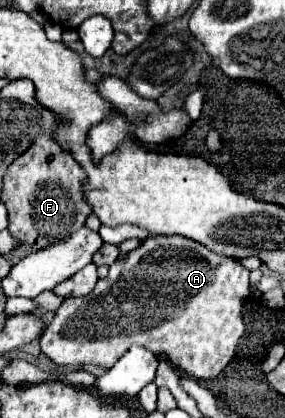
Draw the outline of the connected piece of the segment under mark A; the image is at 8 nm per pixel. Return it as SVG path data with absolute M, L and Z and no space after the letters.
M156 236L142 242L140 248L122 254L110 266L106 278L100 278L94 290L80 298L66 298L56 310L52 324L40 336L42 352L58 366L100 366L108 370L132 346L146 346L158 356L164 356L172 366L208 380L226 368L234 358L238 340L244 334L242 302L250 294L248 274L240 262L224 254L212 252L206 246L184 236Z

